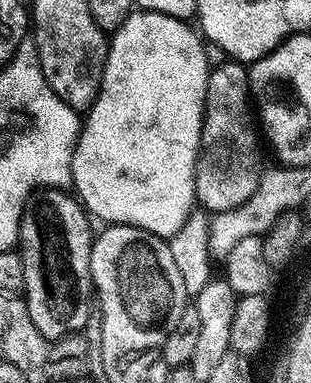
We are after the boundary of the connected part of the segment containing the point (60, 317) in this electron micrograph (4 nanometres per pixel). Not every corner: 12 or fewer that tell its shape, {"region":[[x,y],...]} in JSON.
{"region":[[35,190],[18,240],[32,324],[85,331],[96,295],[81,201]]}

